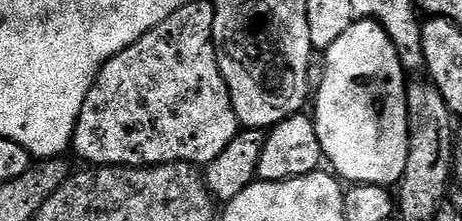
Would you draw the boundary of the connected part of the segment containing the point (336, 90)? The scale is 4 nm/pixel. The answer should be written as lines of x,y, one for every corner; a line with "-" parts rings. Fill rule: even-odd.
358,18
351,29
347,29
347,33
343,33
343,37
324,52
324,59
325,76
322,87
315,92
317,108
311,111
311,118
317,126
321,154
330,163
328,166
349,185
366,183
389,187
400,184
407,169
409,130
405,92
407,72
401,64
397,46
374,19

